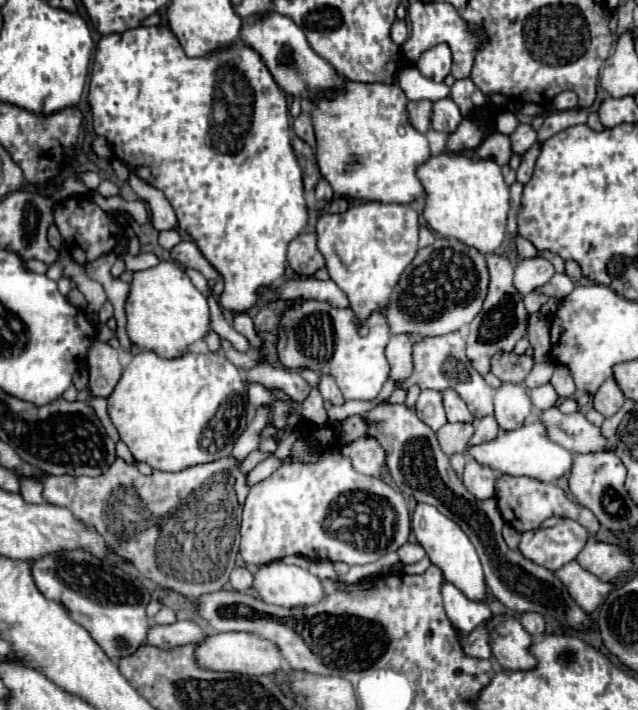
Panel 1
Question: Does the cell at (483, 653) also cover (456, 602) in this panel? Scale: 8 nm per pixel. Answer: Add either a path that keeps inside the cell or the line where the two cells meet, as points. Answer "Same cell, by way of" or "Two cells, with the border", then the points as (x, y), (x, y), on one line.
Two cells, with the border (458, 635), (470, 634), (473, 630), (475, 630), (477, 626), (480, 626), (482, 623), (484, 623)

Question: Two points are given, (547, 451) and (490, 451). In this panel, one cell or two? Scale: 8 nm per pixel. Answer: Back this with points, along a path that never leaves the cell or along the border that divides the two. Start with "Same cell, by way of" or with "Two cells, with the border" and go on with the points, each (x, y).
Same cell, by way of (518, 454)

